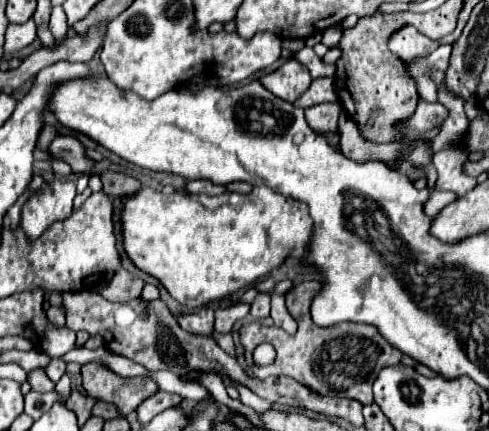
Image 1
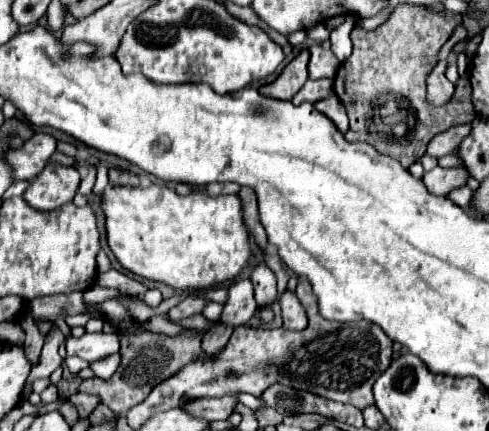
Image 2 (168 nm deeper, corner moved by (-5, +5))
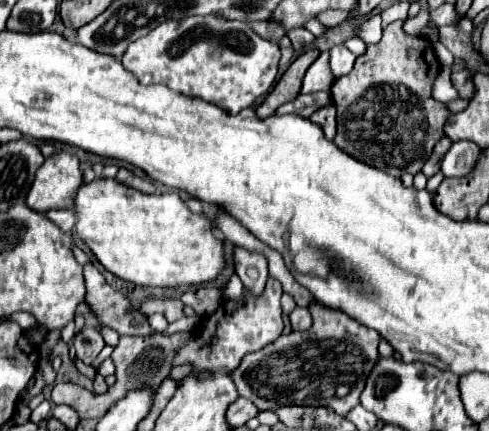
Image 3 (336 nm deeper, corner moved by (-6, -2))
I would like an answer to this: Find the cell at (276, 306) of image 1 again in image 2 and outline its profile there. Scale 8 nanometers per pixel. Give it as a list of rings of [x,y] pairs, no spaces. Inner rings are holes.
[[[284,292],[280,296],[280,306],[282,306],[282,318],[284,318],[284,328],[288,330],[304,330],[308,326],[306,310],[292,292]]]

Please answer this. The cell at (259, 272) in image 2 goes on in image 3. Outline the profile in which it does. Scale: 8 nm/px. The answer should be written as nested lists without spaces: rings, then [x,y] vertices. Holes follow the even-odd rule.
[[[241,247],[235,249],[235,273],[239,275],[239,279],[251,295],[261,295],[269,279],[265,257],[259,253],[245,251]]]

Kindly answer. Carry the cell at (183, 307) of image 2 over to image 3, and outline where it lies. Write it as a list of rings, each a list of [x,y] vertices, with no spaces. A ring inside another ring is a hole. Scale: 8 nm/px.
[[[149,299],[149,301],[145,301],[141,307],[139,307],[139,311],[143,313],[143,315],[151,315],[151,313],[161,313],[161,315],[165,315],[165,319],[169,321],[169,323],[173,323],[173,321],[177,321],[177,319],[181,319],[185,313],[183,313],[183,303],[179,301],[179,299]]]

